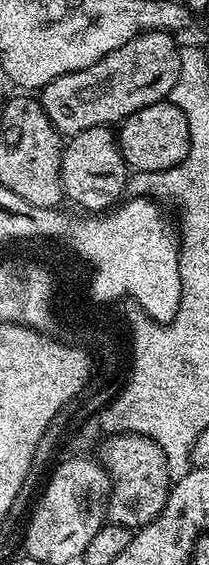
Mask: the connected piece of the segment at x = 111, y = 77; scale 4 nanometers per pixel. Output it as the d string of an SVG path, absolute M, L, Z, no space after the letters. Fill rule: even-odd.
M147 30L97 60L97 64L57 76L37 98L45 116L49 116L60 135L70 136L85 128L110 127L149 104L164 101L179 75L180 47L175 46L175 37L166 30Z

